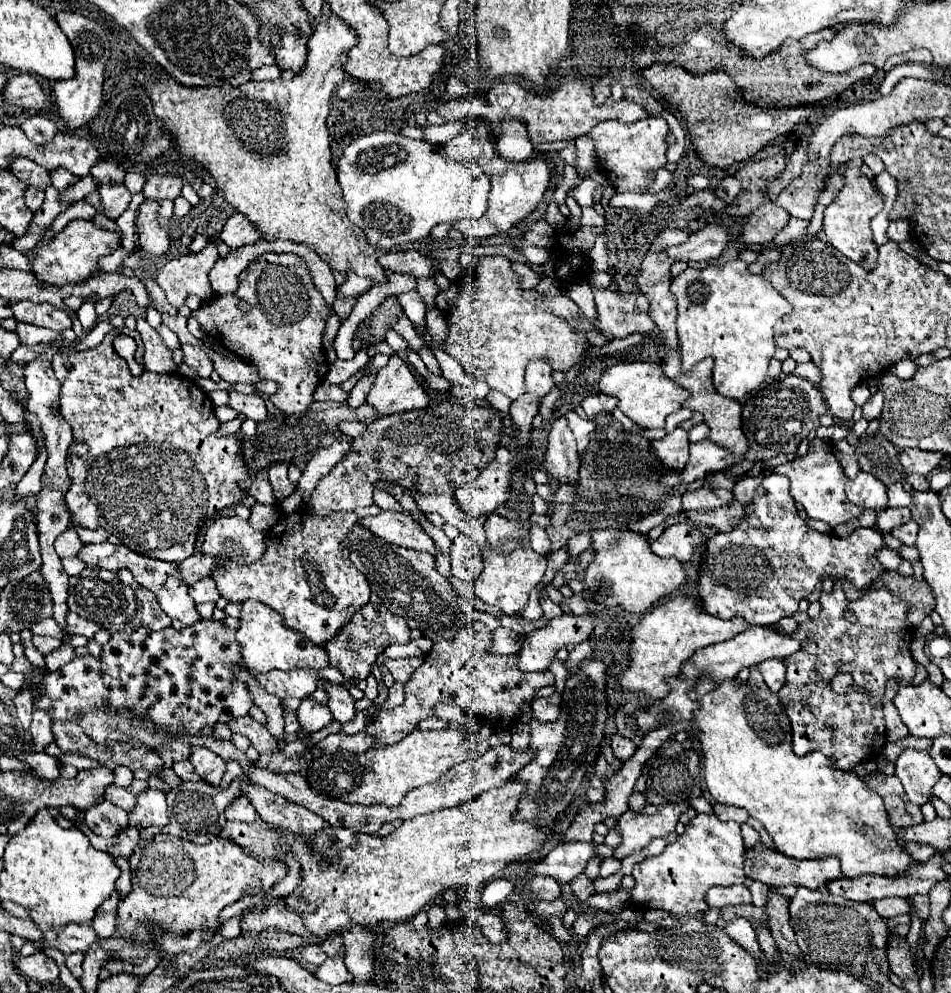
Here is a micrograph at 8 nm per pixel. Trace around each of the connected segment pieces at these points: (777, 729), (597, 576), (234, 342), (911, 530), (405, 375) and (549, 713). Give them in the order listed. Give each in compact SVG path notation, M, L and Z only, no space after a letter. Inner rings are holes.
M734 681L732 683L724 683L722 687L710 691L710 695L706 695L706 699L702 699L702 707L694 713L694 723L700 727L700 745L702 745L702 751L704 751L704 773L706 773L706 785L708 785L708 791L710 795L718 801L718 803L726 803L726 805L734 805L734 807L742 807L746 809L754 819L758 819L766 831L770 833L772 841L774 841L774 847L776 851L780 851L782 855L786 857L792 857L792 859L826 859L826 857L836 857L840 859L840 869L846 877L858 877L858 875L884 875L884 877L896 877L896 875L902 875L910 869L910 865L918 865L918 861L914 861L910 857L910 853L906 851L906 845L904 841L894 833L890 821L888 821L888 813L884 809L884 801L880 799L880 795L876 791L872 791L870 787L864 785L864 781L860 777L856 777L854 773L850 771L842 771L842 769L836 769L832 767L832 763L822 755L822 753L808 753L804 757L798 757L794 751L792 751L792 731L790 731L790 721L784 713L784 709L780 707L778 703L778 697L776 693L768 691L768 687L762 687L762 689L754 689L750 687L748 683L744 685L736 685Z
M602 529L592 531L592 547L596 549L594 561L590 563L584 585L590 597L604 607L618 607L628 613L646 613L662 597L678 591L686 583L686 573L678 559L662 559L648 547L648 539L632 531ZM614 539L620 539L614 545Z
M264 253L254 259L240 275L240 289L230 295L238 301L246 301L250 305L248 311L240 309L200 309L200 327L210 339L214 339L226 351L244 357L250 365L256 367L260 379L270 379L278 383L278 393L270 395L270 401L282 413L304 413L312 405L314 389L326 379L328 361L324 353L324 327L330 315L330 305L324 301L322 293L314 287L310 269L302 257L294 253Z
M908 521L906 525L900 525L900 527L892 529L892 535L898 537L904 545L914 545L916 543L916 533L918 533L918 523L916 521Z
M398 355L390 357L388 365L376 373L374 385L366 395L366 403L378 411L378 417L424 409L428 401L428 393Z
M554 693L550 697L536 697L532 701L532 715L540 721L554 721L560 713L560 695Z

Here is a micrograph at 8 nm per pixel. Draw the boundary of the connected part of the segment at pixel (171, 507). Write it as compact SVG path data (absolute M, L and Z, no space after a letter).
M112 329L104 341L90 349L90 351L82 351L82 353L68 353L68 355L62 355L62 353L56 353L54 359L52 359L52 369L62 385L62 395L60 395L60 413L62 417L72 425L72 431L74 431L74 441L72 445L68 447L68 457L66 457L66 465L68 465L68 475L72 479L72 487L70 491L66 493L66 503L68 503L68 509L72 511L74 519L78 519L78 523L86 529L106 529L110 531L110 535L118 535L118 539L122 539L122 543L126 547L130 547L132 551L138 551L140 555L146 555L146 557L152 557L152 559L160 559L160 561L168 561L168 563L182 563L182 559L190 557L192 551L194 551L194 543L196 543L196 535L198 535L198 529L200 525L204 525L206 519L210 519L214 513L222 511L224 507L228 505L236 505L246 493L238 487L238 481L242 479L254 479L256 473L250 471L246 467L246 459L242 459L242 453L240 453L240 437L238 435L232 435L232 437L218 437L216 431L220 427L220 421L216 419L214 415L214 405L212 401L208 399L208 395L196 385L192 383L192 379L186 379L184 375L180 373L168 373L168 375L160 375L160 373L152 373L152 371L146 371L140 375L140 377L134 377L128 363L114 351L114 339L118 335L130 335L136 339L136 361L142 365L142 355L144 355L144 345L142 345L142 339L140 339L140 333L138 331L130 331L130 329Z

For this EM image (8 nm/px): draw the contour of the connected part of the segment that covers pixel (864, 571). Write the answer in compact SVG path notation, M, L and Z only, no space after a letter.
M766 475L758 485L752 503L760 523L764 523L764 529L752 529L742 521L736 521L732 531L716 533L704 545L702 565L698 569L698 595L704 611L708 611L710 615L718 619L742 617L750 625L774 625L782 617L792 617L798 611L798 601L806 599L824 575L848 579L856 587L864 589L870 587L886 571L874 557L866 557L876 555L876 551L884 547L882 533L878 533L876 529L856 529L846 539L840 539L836 535L812 531L810 527L806 527L804 519L798 517L794 499L790 499L790 481L784 475Z

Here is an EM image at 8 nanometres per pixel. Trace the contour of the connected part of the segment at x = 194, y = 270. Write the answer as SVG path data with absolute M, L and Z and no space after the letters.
M208 243L196 255L188 253L162 265L156 273L156 283L166 291L166 297L174 307L182 307L188 295L208 299L212 297L208 271L216 263L216 259L218 251L212 243Z

